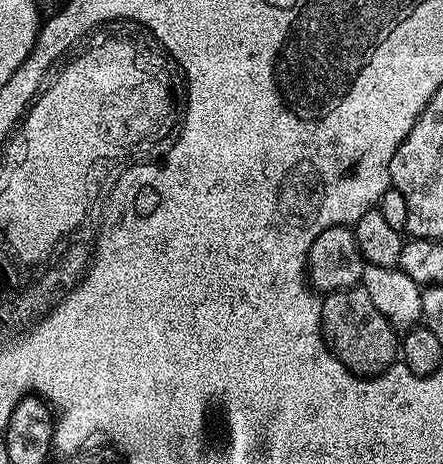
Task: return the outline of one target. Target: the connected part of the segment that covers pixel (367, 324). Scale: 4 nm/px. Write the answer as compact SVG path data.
M362 285L324 294L321 299L321 325L323 340L331 352L355 375L382 375L396 362L396 328L392 327L381 309L373 305L373 300L369 298L369 293L365 293Z

